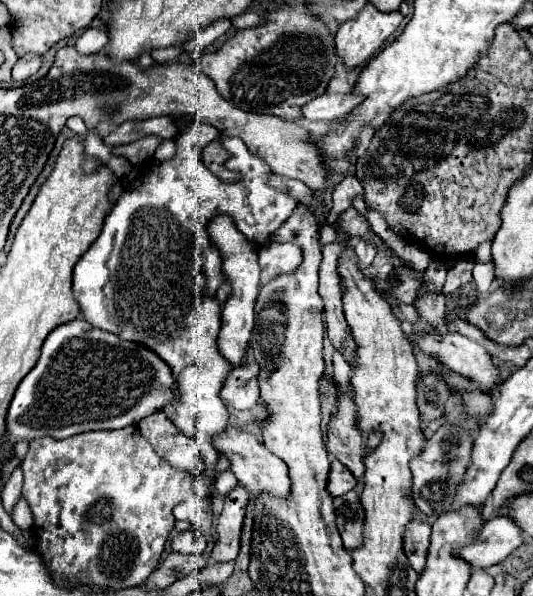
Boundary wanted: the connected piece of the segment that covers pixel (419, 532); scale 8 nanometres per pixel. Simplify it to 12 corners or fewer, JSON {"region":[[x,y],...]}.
{"region":[[410,521],[404,553],[414,571],[422,573],[430,545],[430,525]]}

